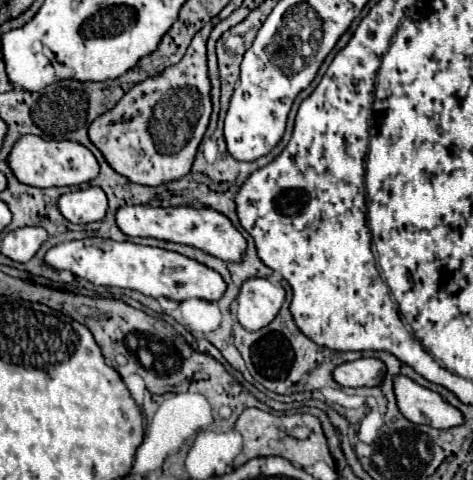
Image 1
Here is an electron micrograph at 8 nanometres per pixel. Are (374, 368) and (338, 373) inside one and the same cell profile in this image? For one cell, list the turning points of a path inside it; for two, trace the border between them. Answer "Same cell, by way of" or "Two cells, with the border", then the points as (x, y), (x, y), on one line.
Same cell, by way of (360, 366)

